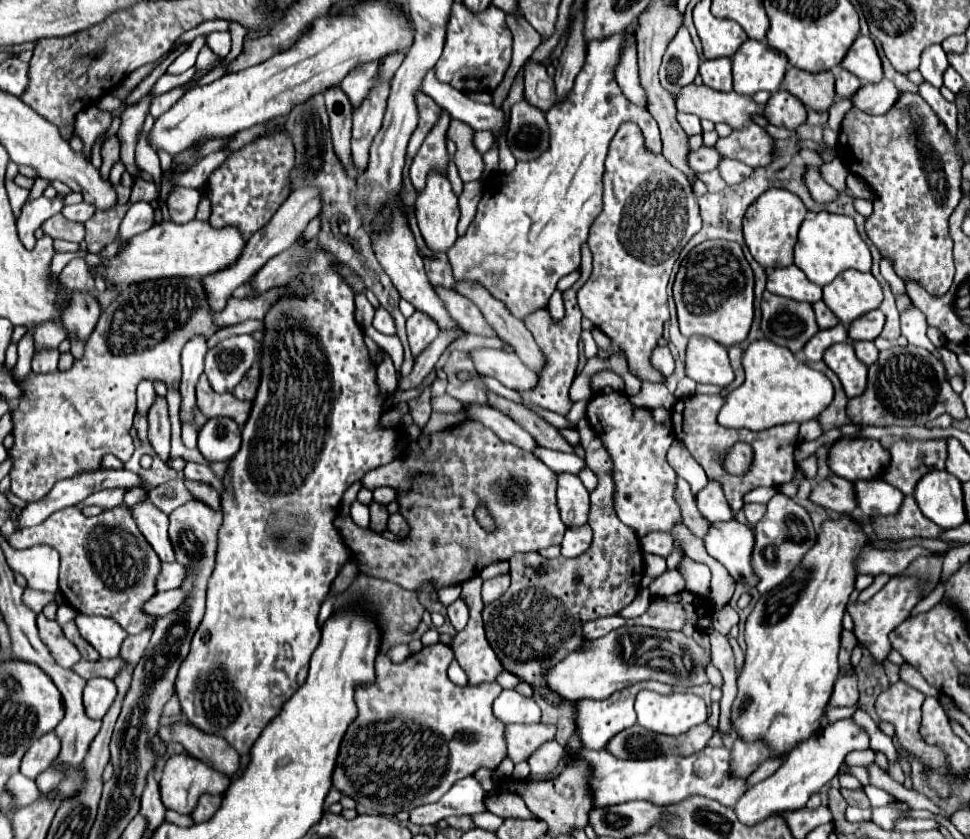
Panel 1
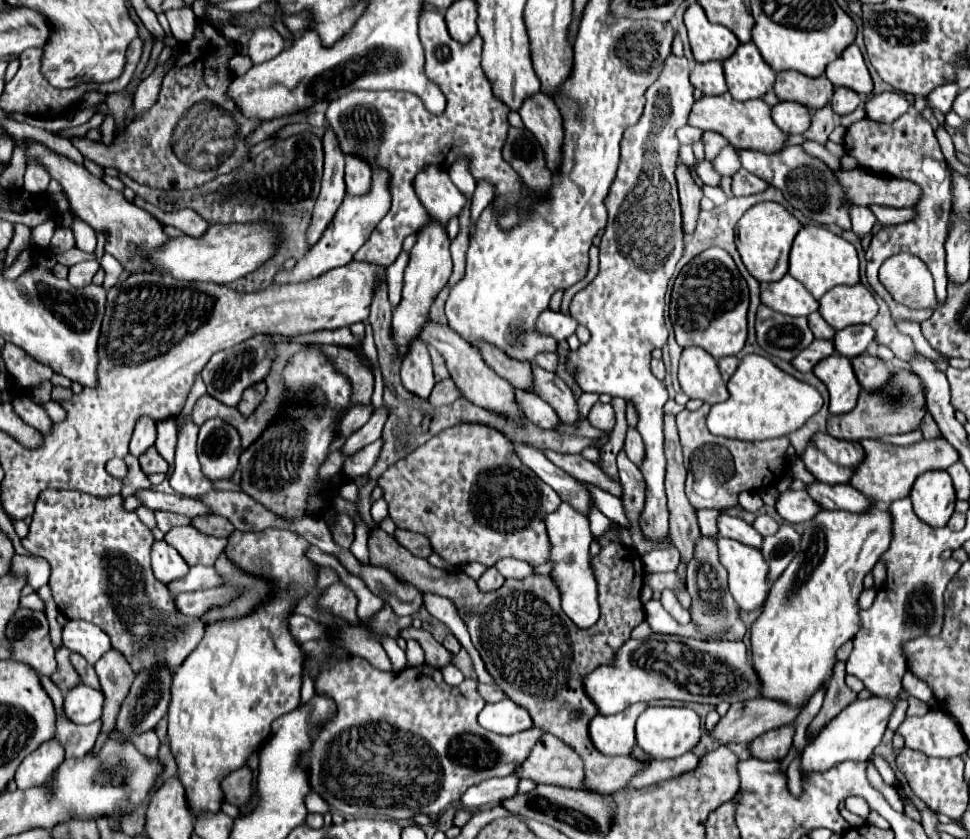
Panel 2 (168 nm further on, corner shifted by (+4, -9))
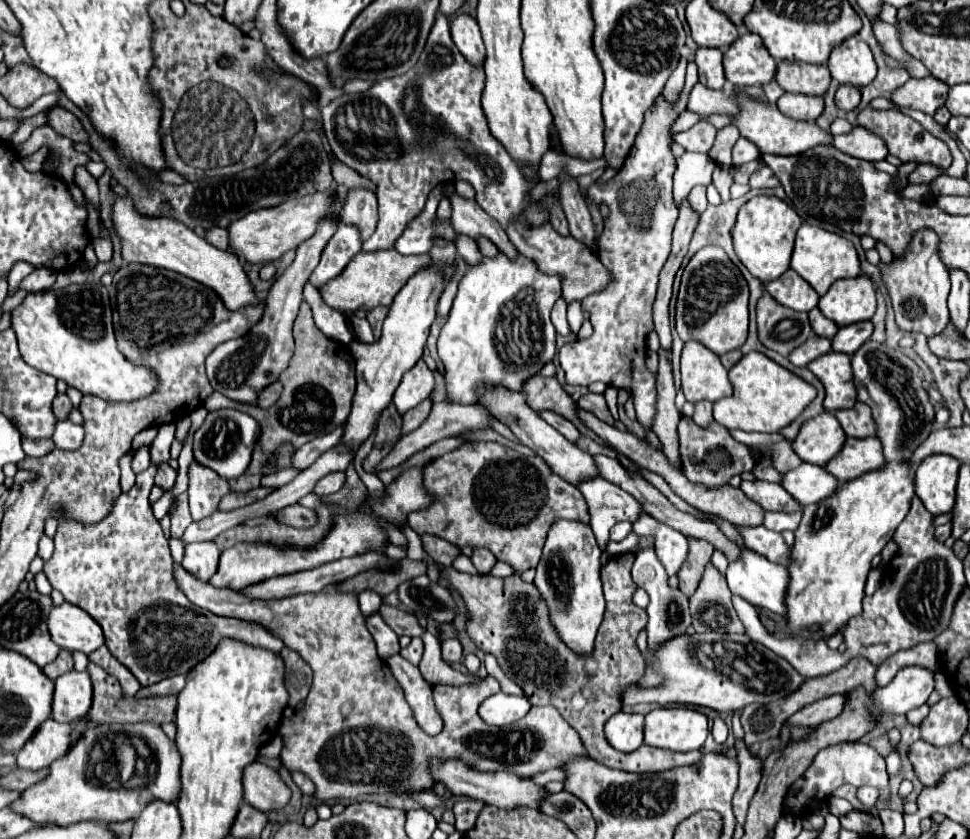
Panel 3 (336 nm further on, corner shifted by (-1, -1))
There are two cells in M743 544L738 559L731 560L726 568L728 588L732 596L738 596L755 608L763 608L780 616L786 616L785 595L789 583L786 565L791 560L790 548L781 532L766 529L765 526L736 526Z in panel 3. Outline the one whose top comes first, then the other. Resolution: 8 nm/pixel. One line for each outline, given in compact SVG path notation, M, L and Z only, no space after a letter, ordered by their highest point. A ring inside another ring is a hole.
M736 526L740 532L743 544L763 555L769 562L780 563L786 566L791 560L790 548L786 545L781 532L766 529L765 526Z
M742 544L738 559L731 560L726 568L726 578L732 596L745 599L757 609L762 607L780 616L786 616L785 595L789 583L786 566L769 562L769 559Z

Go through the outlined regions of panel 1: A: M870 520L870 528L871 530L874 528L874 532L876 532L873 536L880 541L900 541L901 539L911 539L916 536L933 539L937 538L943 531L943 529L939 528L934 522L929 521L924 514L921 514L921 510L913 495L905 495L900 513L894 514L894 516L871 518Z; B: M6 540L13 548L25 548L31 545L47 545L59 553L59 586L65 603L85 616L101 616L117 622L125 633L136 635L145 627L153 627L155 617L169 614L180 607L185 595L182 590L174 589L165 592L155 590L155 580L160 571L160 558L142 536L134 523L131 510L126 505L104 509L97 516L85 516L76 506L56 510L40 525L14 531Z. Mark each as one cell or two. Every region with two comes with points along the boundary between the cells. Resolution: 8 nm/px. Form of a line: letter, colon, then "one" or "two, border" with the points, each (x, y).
A: one
B: two, border (156, 590), (140, 607), (142, 612), (154, 617)

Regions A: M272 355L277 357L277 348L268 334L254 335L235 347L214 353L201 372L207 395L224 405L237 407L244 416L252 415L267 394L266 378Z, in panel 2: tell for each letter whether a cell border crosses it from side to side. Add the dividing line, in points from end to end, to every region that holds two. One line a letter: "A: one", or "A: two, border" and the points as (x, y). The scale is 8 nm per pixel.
A: two, border (265, 381), (255, 382), (250, 385), (243, 392), (237, 406)

